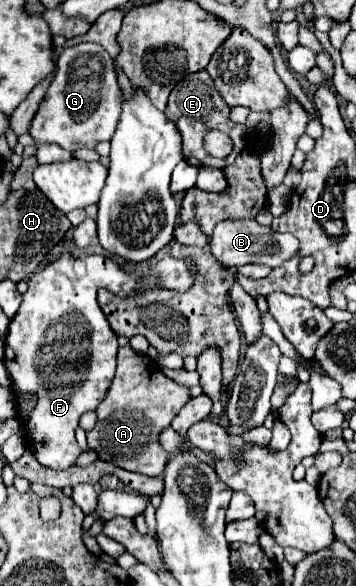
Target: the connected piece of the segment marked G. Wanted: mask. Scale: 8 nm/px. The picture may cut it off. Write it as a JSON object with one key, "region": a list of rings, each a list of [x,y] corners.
{"region":[[[79,43],[59,53],[55,77],[31,123],[31,137],[39,143],[57,143],[63,149],[93,149],[115,133],[123,109],[123,93],[109,53],[97,43]]]}

